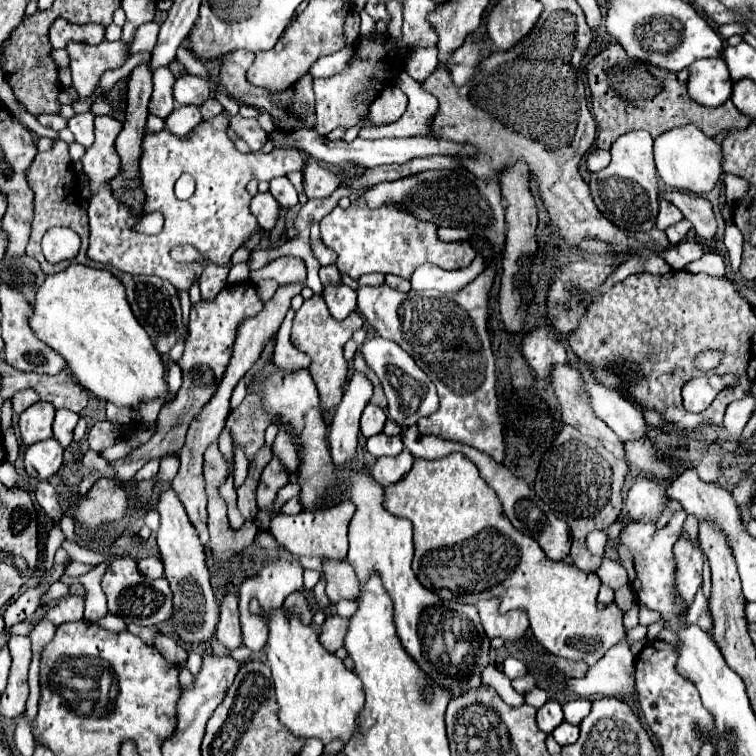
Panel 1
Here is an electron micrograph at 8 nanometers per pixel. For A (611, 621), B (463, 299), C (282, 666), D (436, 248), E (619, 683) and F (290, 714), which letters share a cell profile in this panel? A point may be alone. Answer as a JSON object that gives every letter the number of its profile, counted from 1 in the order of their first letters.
{"A":1,"B":2,"C":3,"D":4,"E":5,"F":3}

